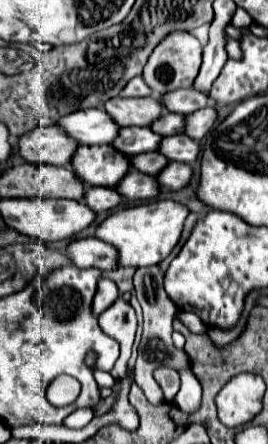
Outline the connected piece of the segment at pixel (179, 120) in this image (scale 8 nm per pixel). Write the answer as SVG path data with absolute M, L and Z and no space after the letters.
M164 113L164 117L160 117L160 121L154 121L150 125L150 129L154 133L160 133L160 135L178 135L182 133L184 129L184 115L178 115L178 113Z

